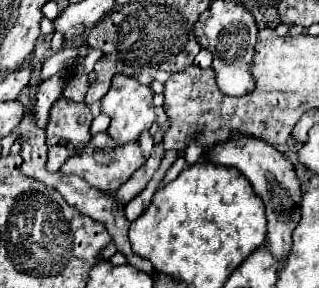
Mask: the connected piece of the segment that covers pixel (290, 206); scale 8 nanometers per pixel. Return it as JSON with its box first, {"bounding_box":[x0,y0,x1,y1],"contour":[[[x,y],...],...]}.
{"bounding_box":[206,136,300,260],"contour":[[[232,136],[226,142],[218,142],[214,148],[206,152],[208,162],[218,166],[238,168],[254,186],[256,194],[266,204],[266,220],[268,220],[268,242],[270,252],[274,252],[276,260],[286,260],[292,248],[292,232],[300,220],[300,182],[294,174],[292,162],[278,152],[272,144],[264,140],[254,140],[254,136]]]}

